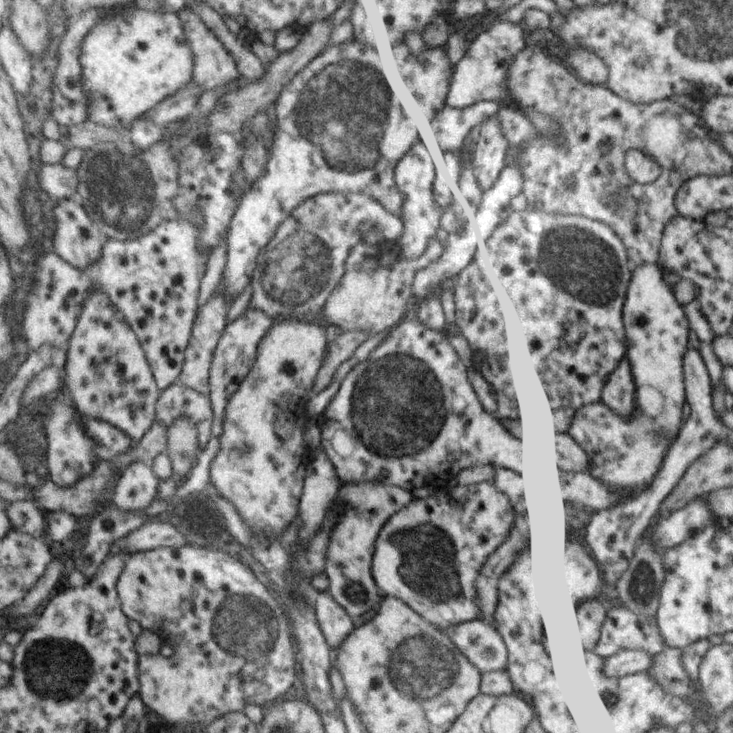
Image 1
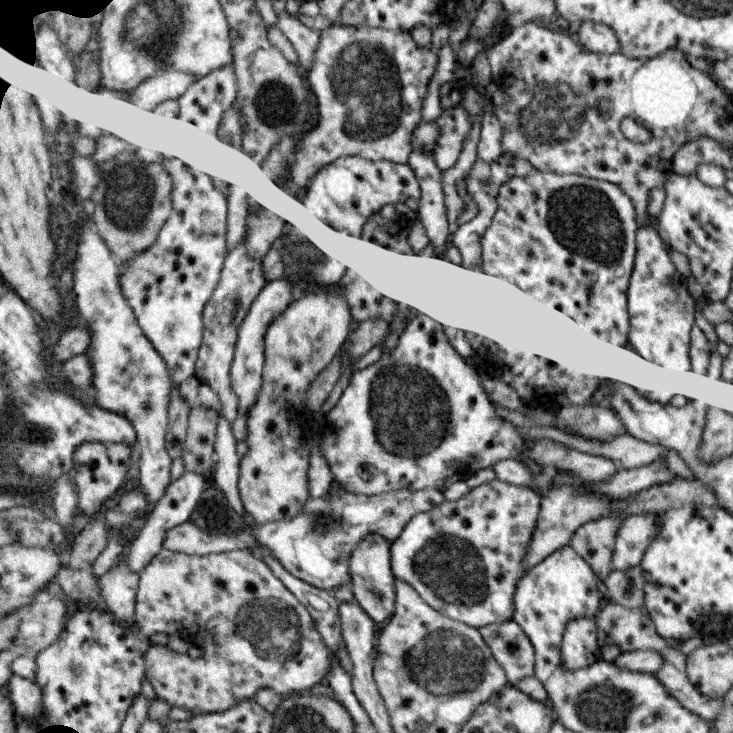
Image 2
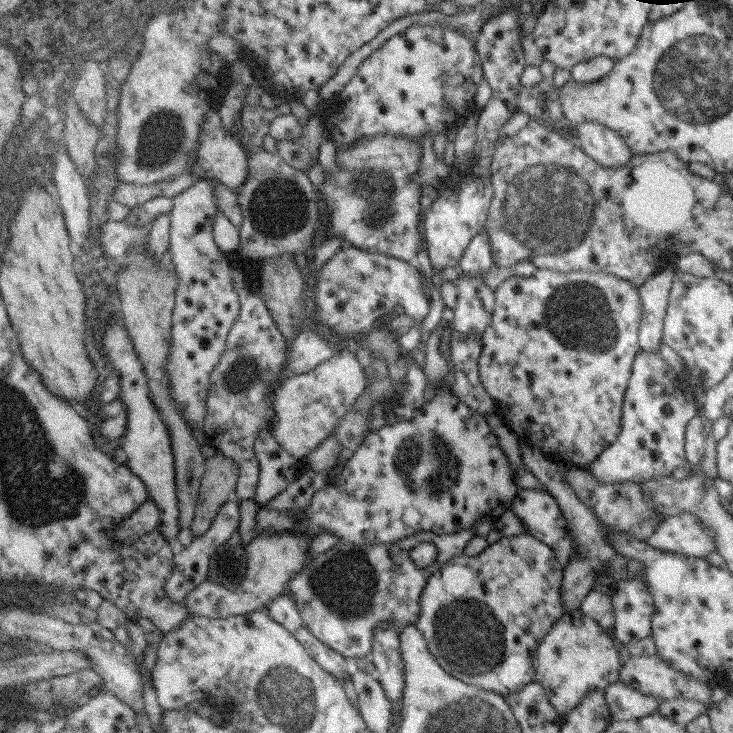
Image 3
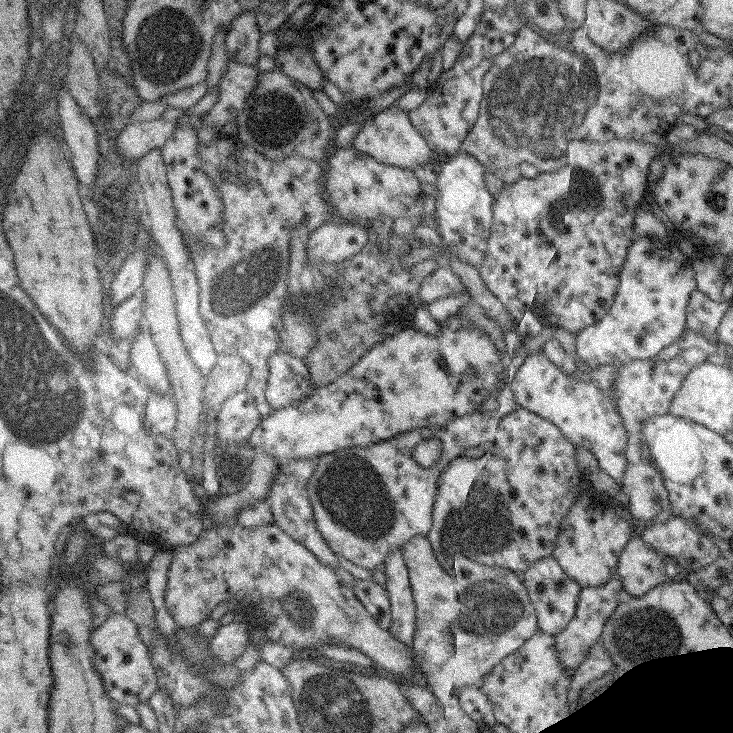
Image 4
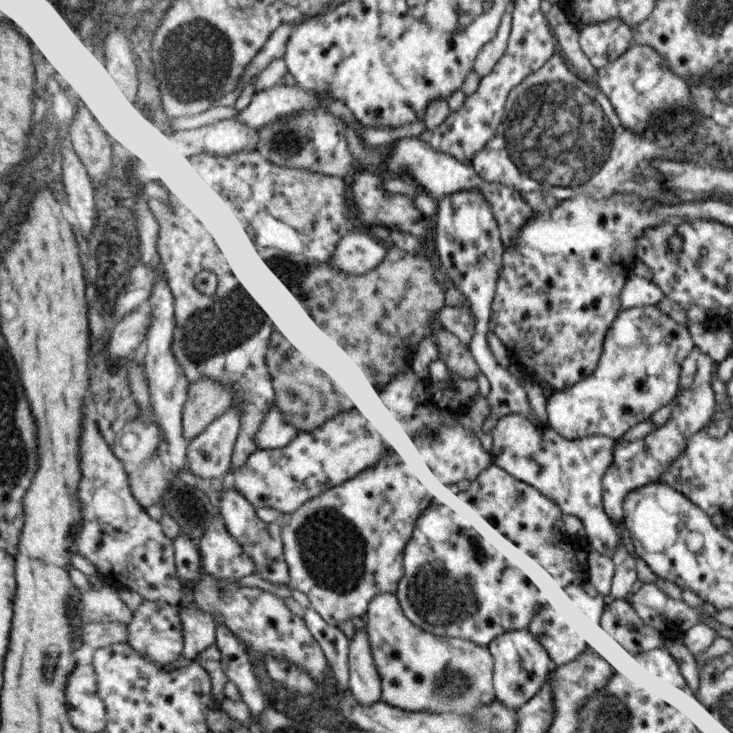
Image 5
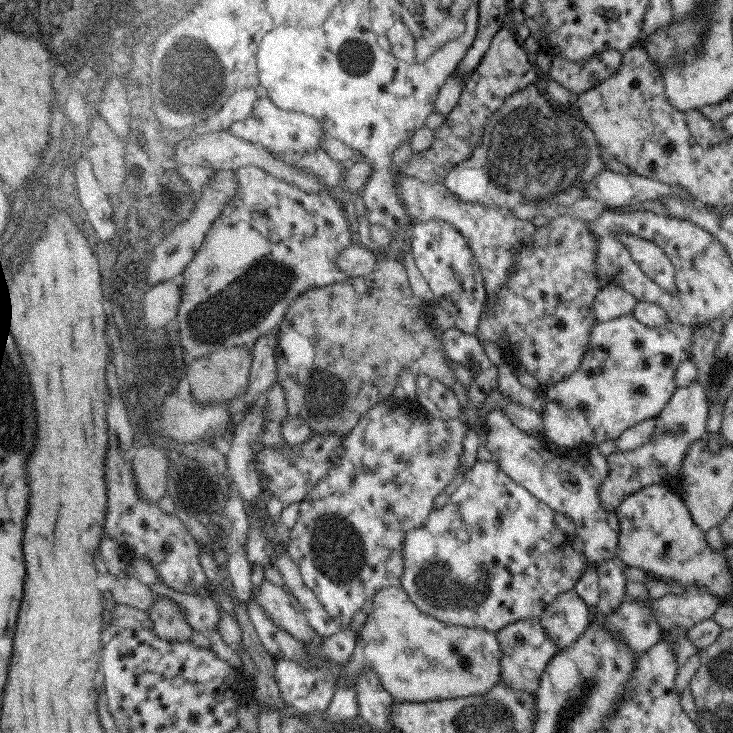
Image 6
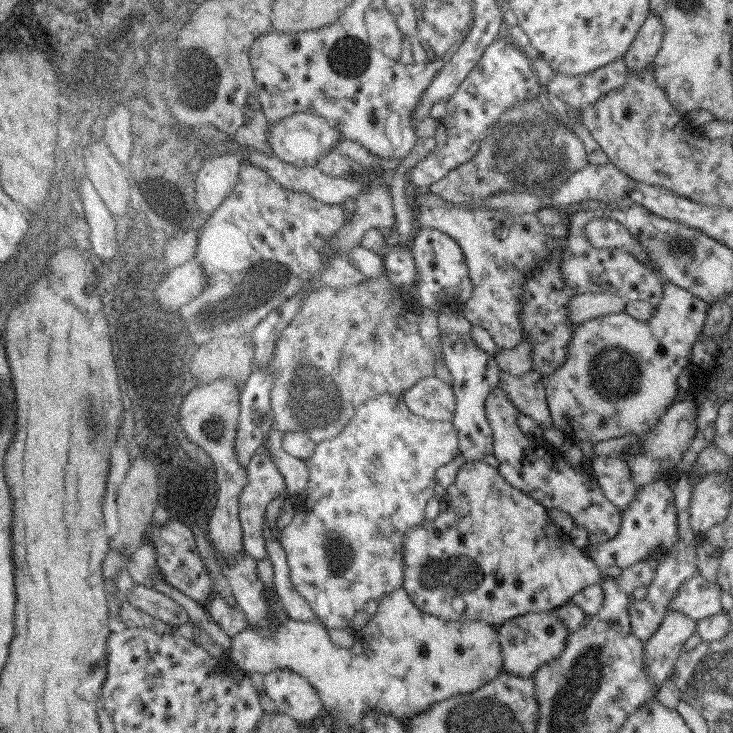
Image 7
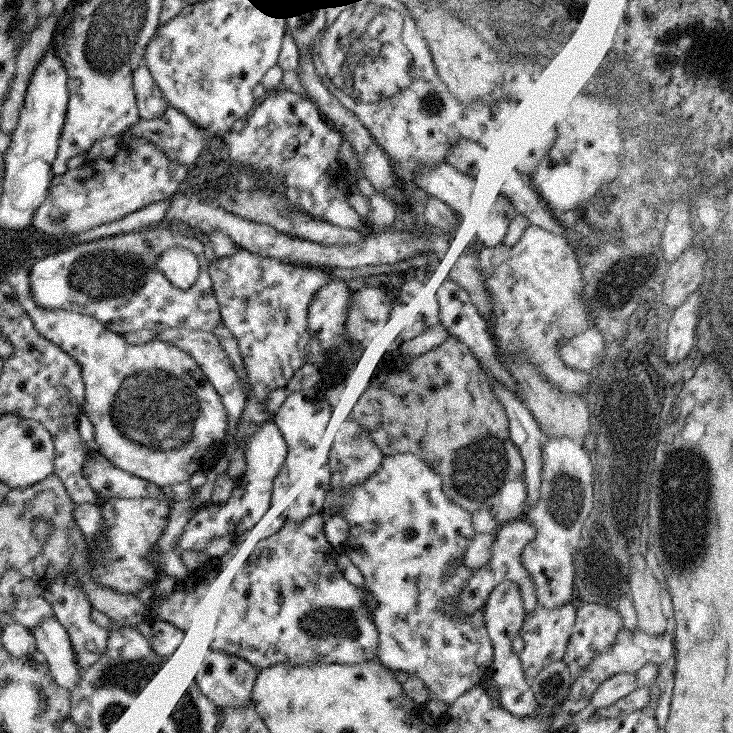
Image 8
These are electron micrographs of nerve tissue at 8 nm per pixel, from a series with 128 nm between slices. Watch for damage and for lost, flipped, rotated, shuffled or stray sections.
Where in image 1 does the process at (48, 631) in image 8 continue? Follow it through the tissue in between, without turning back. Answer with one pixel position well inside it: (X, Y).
(620, 711)

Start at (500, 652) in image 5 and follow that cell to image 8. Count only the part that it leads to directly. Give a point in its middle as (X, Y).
(224, 681)

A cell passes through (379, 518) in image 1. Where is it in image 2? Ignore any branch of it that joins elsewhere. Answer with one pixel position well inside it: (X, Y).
(374, 583)

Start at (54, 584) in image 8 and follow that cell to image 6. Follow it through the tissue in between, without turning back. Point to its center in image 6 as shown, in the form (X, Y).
(634, 622)

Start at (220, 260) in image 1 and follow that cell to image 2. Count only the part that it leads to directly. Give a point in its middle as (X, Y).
(275, 99)

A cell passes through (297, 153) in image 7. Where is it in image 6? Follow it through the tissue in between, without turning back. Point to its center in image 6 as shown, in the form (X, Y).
(281, 132)

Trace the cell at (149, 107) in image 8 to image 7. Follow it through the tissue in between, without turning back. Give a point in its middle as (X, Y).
(641, 57)

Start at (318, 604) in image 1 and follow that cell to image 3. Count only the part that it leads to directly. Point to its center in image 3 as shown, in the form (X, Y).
(375, 708)

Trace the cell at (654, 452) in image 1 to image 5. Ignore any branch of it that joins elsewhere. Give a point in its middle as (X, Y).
(641, 362)

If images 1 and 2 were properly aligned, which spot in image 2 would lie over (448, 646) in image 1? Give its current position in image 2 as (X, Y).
(472, 641)

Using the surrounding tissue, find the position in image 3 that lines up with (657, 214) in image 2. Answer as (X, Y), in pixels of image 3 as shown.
(661, 310)

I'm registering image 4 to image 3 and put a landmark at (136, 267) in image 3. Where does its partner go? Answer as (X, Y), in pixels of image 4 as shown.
(137, 178)

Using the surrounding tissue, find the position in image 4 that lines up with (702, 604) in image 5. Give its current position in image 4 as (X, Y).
(720, 531)

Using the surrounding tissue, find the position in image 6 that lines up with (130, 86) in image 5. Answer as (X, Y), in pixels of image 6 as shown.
(118, 98)

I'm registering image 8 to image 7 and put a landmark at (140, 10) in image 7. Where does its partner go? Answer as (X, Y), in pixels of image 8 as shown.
(667, 88)

